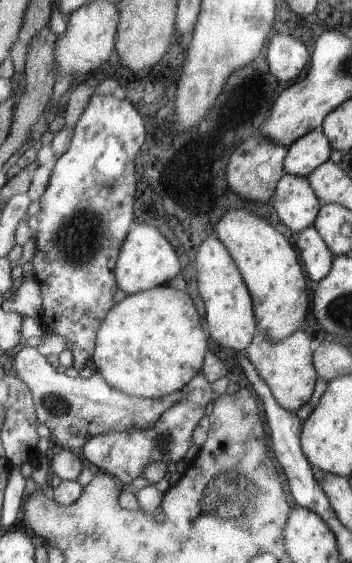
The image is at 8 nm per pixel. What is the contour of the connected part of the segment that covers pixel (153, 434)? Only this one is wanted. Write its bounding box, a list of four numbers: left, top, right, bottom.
[80,373,215,484]

